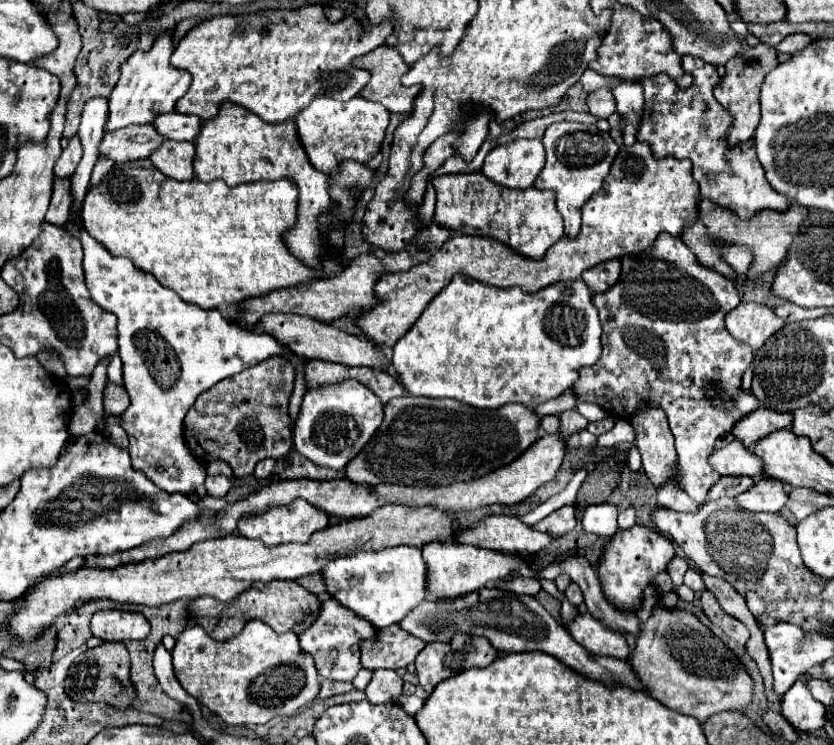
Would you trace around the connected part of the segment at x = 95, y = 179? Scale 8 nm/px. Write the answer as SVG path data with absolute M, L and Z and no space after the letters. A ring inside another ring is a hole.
M99 157L99 161L95 163L95 167L93 167L93 175L91 175L91 185L95 185L95 183L99 183L109 171L113 169L113 161L111 159L107 159L107 157Z

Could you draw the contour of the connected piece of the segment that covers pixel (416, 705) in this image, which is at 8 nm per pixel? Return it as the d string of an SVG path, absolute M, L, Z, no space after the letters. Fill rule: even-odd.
M402 694L399 698L399 704L407 711L407 713L409 713L409 715L415 715L415 713L421 709L421 705L424 705L424 700L417 697L415 694Z

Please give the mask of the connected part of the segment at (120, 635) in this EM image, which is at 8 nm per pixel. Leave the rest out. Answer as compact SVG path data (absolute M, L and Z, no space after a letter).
M107 609L97 611L91 619L91 631L95 637L103 641L131 641L145 639L149 635L151 625L141 613Z

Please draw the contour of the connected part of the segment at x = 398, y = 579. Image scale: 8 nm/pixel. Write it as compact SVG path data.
M417 547L355 551L329 561L321 571L327 593L355 615L383 629L401 623L427 597L427 565Z

